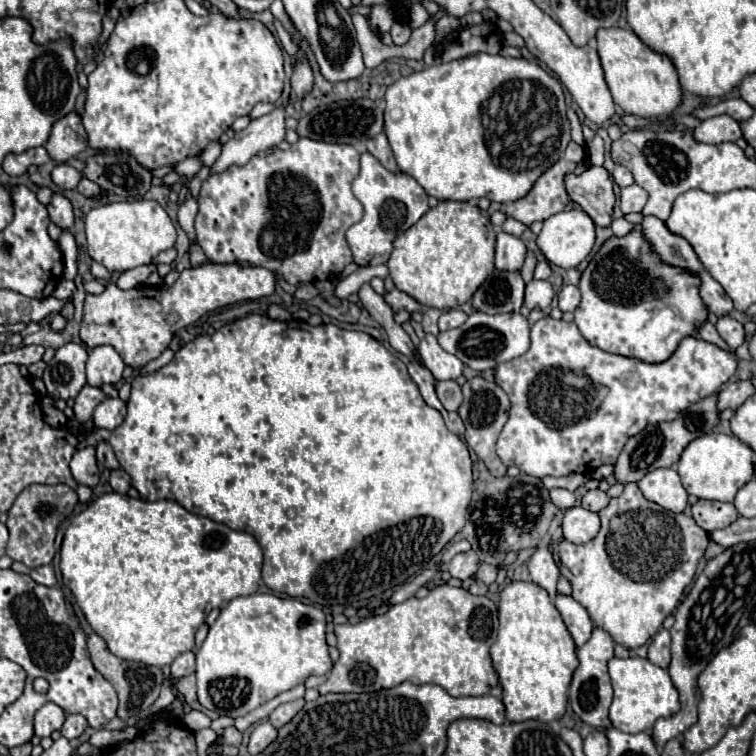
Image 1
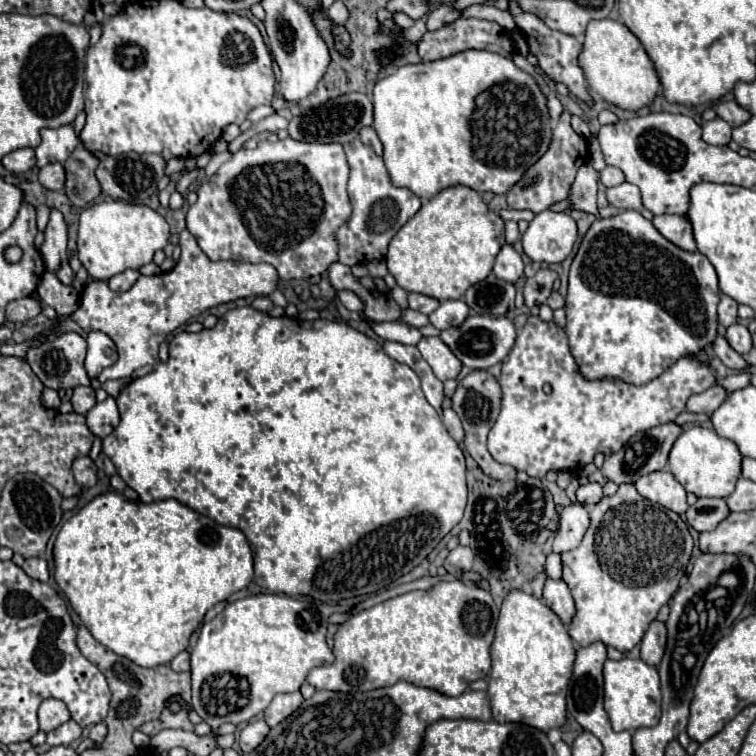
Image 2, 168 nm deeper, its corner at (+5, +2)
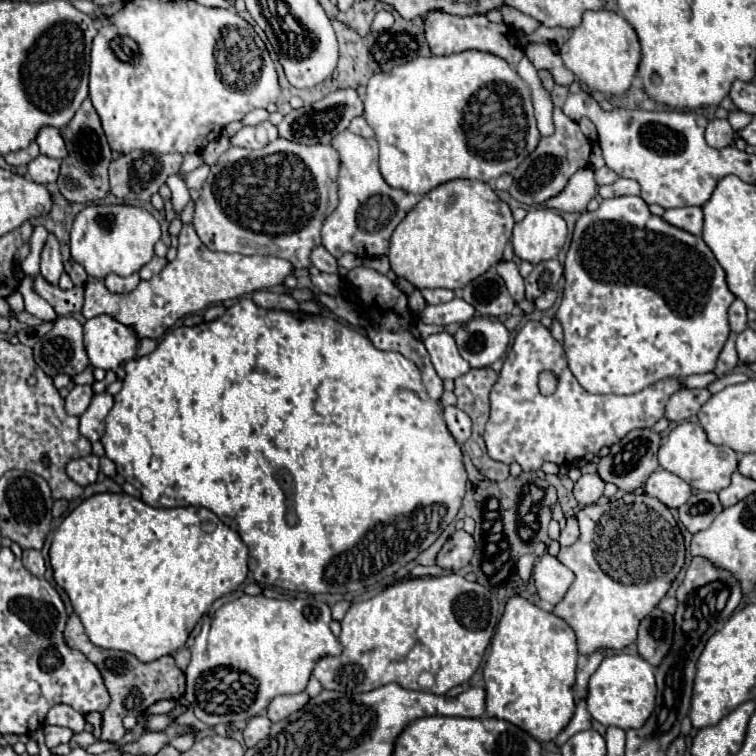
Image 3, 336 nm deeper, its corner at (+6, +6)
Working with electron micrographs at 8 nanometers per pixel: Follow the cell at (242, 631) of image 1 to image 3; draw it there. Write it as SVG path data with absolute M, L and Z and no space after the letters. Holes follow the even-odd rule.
M239 596L223 604L213 620L201 628L195 636L191 650L191 662L185 670L187 690L185 698L195 710L195 716L209 724L233 724L245 722L251 716L257 716L267 708L267 704L281 694L303 692L307 680L313 672L313 666L323 656L339 656L341 646L329 630L331 608L325 602L319 602L311 596L305 598L265 598L265 596Z

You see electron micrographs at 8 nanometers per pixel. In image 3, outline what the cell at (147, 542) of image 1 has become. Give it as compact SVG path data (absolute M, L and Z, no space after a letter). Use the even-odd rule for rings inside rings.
M95 494L83 500L52 535L49 558L55 582L69 594L89 640L101 648L129 652L141 662L183 648L207 608L247 578L249 548L207 508L153 508L129 494Z

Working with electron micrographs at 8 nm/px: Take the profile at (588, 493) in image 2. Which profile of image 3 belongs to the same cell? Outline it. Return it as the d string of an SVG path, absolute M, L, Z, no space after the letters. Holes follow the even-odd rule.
M583 474L575 482L573 494L575 494L575 498L577 498L579 504L587 506L587 504L597 502L603 496L603 488L605 488L605 482L601 480L599 474Z

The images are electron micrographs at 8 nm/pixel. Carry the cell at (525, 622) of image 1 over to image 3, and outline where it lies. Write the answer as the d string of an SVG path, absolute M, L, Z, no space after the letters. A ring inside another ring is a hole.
M513 596L491 640L491 650L483 668L487 714L507 720L529 732L539 742L555 740L575 712L573 684L577 670L577 642L573 628L527 598Z

